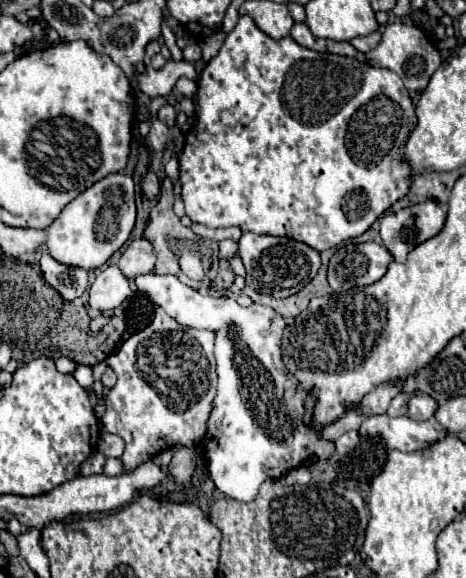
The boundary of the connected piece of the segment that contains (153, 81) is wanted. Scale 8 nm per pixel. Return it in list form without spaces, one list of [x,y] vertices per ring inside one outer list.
[[[168,59],[161,69],[156,70],[147,66],[140,75],[134,75],[134,85],[148,97],[158,97],[158,95],[168,95],[174,89],[176,81],[184,75],[188,79],[194,79],[196,77],[194,67],[186,61]]]

